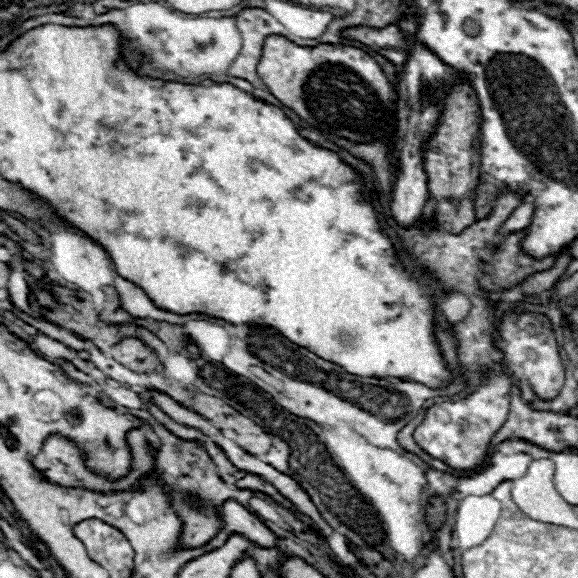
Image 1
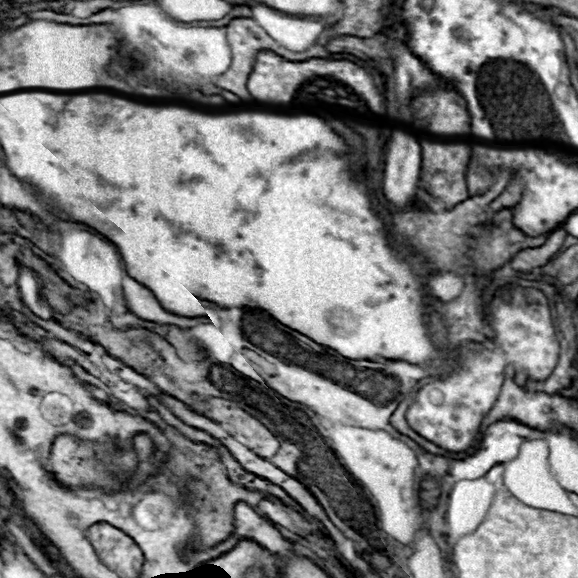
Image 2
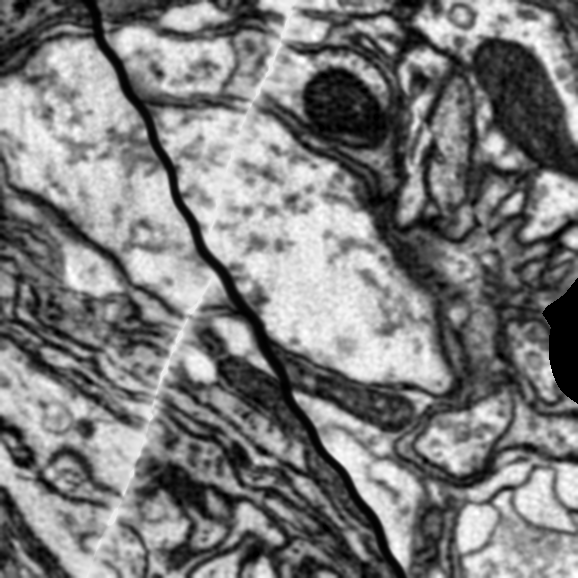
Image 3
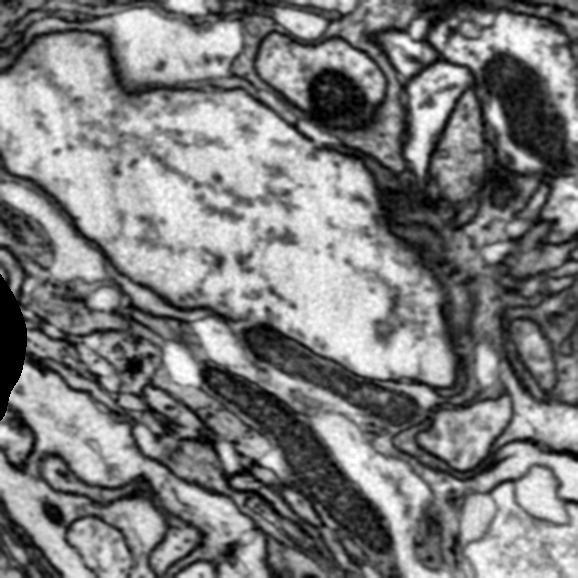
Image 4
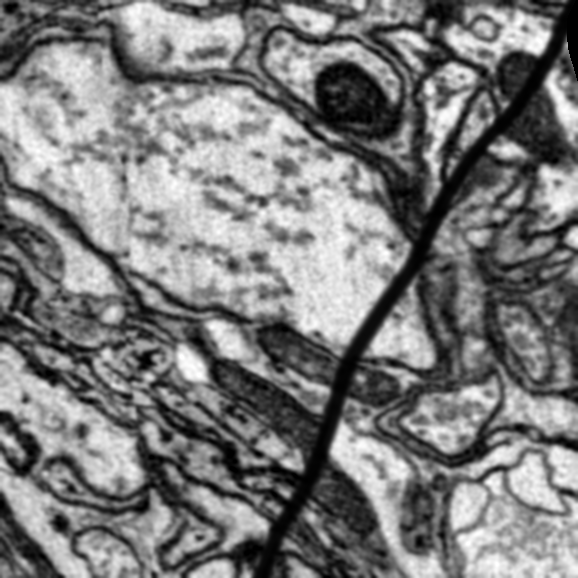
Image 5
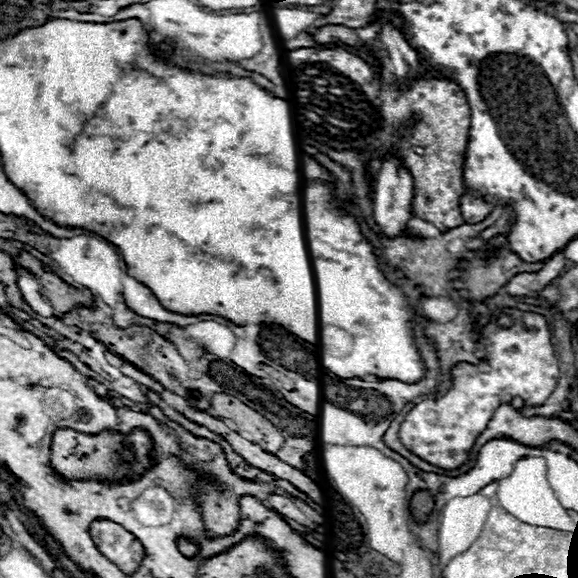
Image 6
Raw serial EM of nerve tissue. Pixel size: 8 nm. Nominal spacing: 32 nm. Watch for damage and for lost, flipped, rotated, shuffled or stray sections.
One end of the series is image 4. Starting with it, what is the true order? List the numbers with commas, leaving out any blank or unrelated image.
4, 5, 3, 1, 2, 6

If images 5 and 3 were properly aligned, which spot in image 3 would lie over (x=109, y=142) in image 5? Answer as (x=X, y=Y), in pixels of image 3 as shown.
(x=115, y=140)

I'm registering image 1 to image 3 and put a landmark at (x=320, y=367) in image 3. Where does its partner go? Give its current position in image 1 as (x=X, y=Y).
(x=323, y=359)

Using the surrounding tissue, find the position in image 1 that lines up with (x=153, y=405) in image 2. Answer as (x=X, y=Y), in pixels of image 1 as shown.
(x=144, y=402)

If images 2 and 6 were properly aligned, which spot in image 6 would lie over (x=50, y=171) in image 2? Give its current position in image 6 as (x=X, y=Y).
(x=48, y=175)

